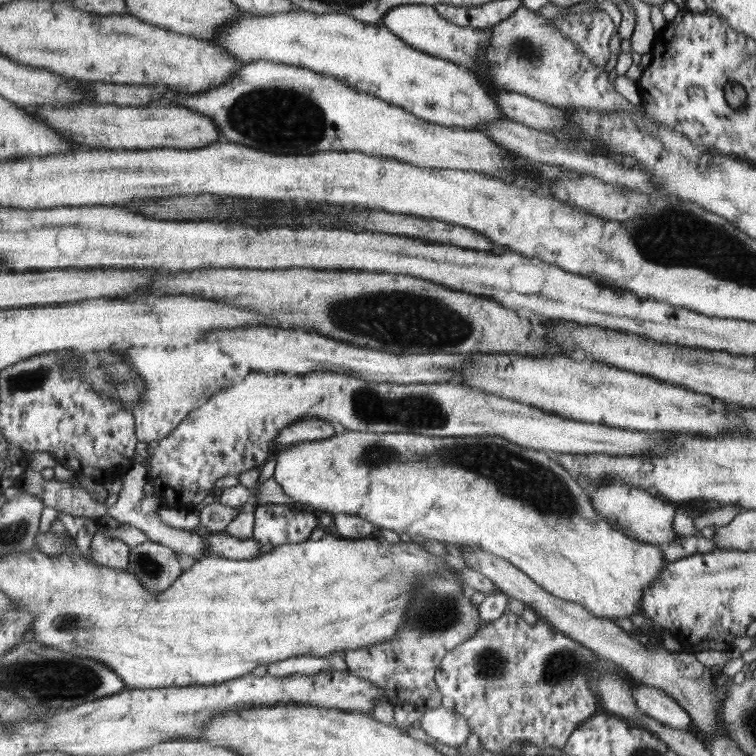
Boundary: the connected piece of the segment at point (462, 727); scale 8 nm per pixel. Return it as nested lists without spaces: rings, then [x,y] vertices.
[[[443,705],[435,708],[422,707],[421,727],[426,734],[448,746],[466,745],[471,728],[457,712],[448,710]]]

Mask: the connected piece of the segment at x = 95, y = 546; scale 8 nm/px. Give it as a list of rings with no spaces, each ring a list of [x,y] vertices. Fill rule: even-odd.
[[[100,524],[95,531],[90,548],[93,562],[108,568],[128,569],[130,548],[122,540],[108,537]]]

